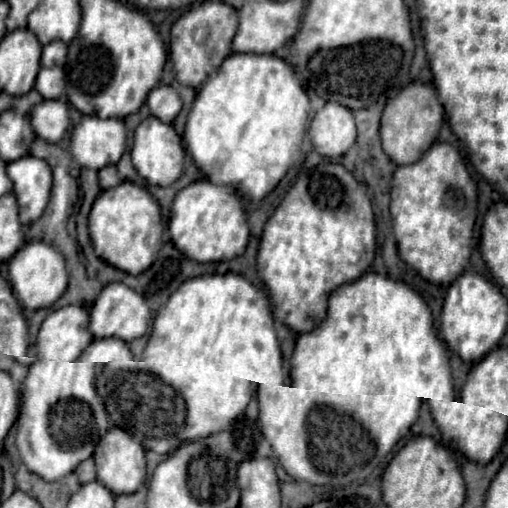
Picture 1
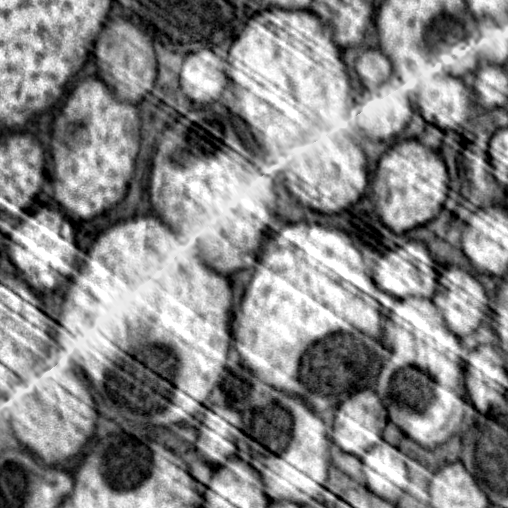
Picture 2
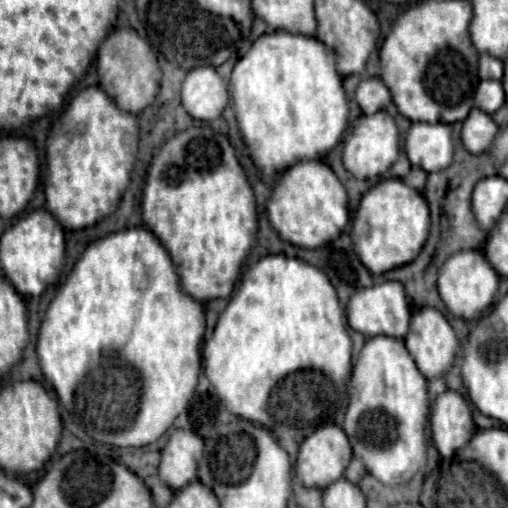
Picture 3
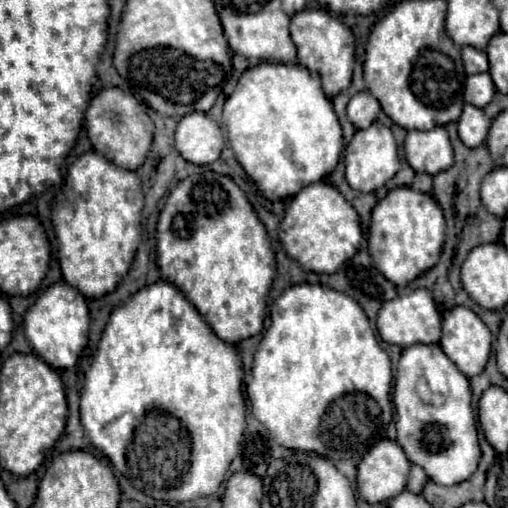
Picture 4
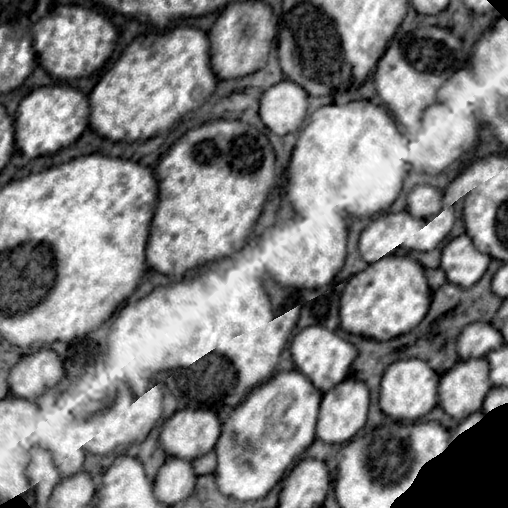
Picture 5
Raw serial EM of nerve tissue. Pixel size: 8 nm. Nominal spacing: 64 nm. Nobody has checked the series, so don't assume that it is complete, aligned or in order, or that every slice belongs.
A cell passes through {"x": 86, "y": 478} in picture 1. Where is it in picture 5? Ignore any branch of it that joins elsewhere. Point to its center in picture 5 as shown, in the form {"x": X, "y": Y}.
{"x": 207, "y": 465}

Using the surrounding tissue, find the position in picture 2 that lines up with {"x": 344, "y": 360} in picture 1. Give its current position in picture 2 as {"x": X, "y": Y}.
{"x": 180, "y": 297}

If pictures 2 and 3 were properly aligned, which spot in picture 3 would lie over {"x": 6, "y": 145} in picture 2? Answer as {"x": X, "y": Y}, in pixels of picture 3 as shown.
{"x": 3, "y": 149}

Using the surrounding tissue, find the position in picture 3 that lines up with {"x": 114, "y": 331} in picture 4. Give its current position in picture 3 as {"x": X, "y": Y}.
{"x": 85, "y": 266}

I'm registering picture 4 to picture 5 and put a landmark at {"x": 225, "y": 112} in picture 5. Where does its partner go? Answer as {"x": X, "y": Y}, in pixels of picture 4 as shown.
{"x": 164, "y": 185}

